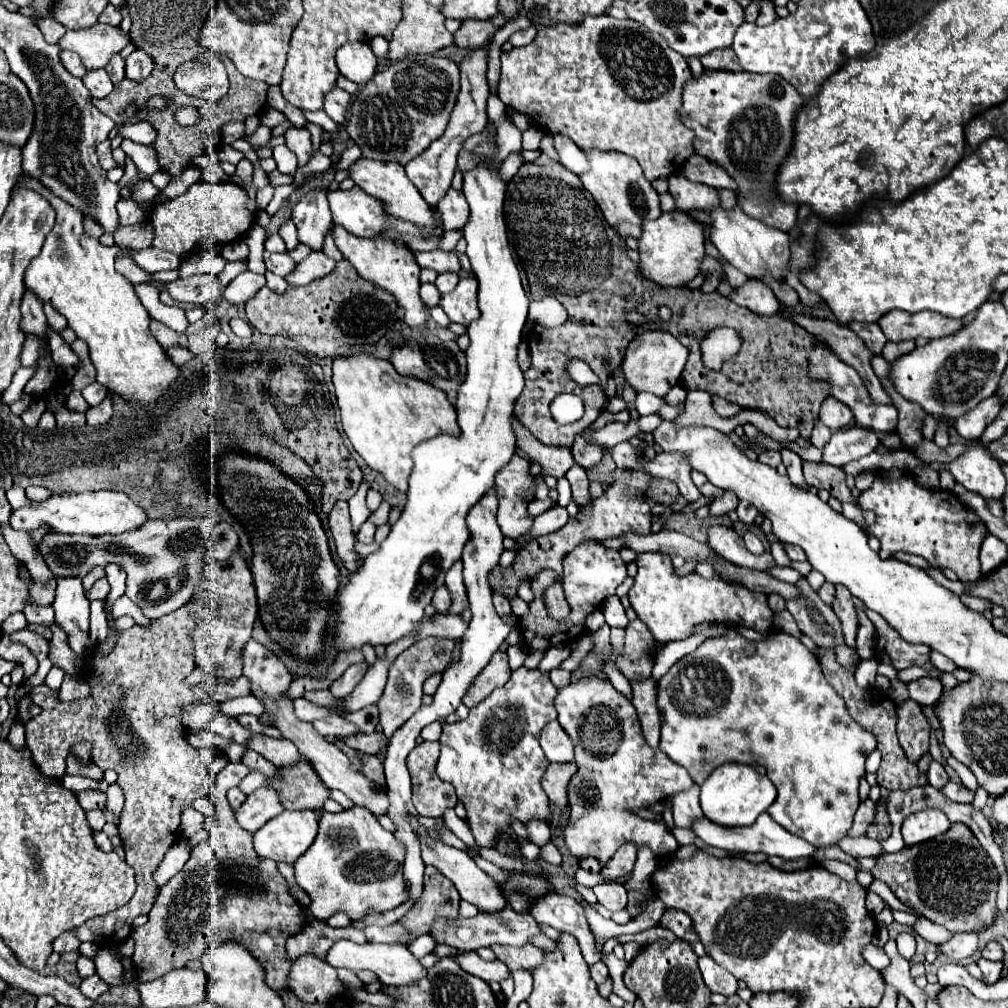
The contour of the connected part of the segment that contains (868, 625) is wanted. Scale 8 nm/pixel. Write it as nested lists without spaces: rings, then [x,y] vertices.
[[[859,609],[859,619],[861,619],[861,625],[857,631],[857,653],[861,659],[871,659],[873,645],[875,645],[875,627],[861,609]]]

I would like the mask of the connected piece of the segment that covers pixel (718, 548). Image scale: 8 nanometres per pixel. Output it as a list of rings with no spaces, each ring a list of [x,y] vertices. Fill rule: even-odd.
[[[721,525],[711,527],[709,529],[709,547],[719,557],[723,557],[725,561],[729,561],[737,567],[755,569],[755,571],[769,571],[775,567],[775,559],[769,551],[765,551],[761,555],[753,555],[745,547],[743,539],[731,527],[721,527]]]

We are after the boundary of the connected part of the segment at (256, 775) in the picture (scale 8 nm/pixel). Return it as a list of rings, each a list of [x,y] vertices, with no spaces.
[[[253,769],[247,777],[245,777],[245,781],[239,785],[239,789],[245,793],[245,795],[249,795],[253,789],[257,789],[257,787],[261,787],[263,783],[267,781],[267,777],[263,777],[257,769]]]

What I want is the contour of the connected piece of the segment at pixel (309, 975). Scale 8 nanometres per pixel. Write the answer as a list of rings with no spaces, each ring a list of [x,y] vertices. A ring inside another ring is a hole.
[[[303,955],[293,963],[289,985],[293,985],[293,993],[305,1003],[331,1003],[339,997],[337,993],[345,991],[335,969],[313,955]]]

